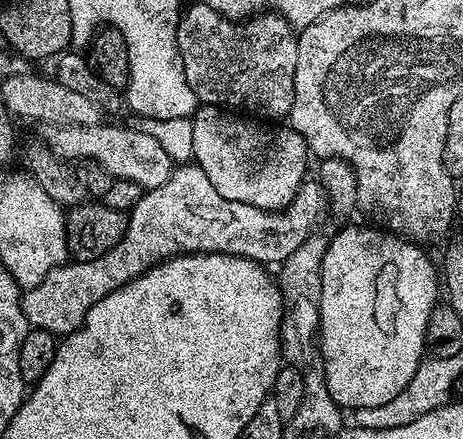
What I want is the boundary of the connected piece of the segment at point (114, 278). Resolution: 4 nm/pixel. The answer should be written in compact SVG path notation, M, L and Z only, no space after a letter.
M196 163L190 165L179 164L168 179L168 183L160 183L160 187L148 189L143 192L140 203L130 210L126 222L126 230L120 243L100 259L91 261L71 260L64 265L58 265L36 287L25 290L22 295L22 310L26 316L27 326L43 329L55 335L74 333L86 321L88 311L104 295L112 295L120 287L132 283L136 278L149 271L161 261L170 257L181 257L195 253L223 253L247 257L267 267L281 266L283 261L311 236L314 224L322 217L322 201L324 205L324 190L321 184L306 183L301 186L300 192L292 199L287 209L275 211L252 207L248 203L236 203L232 199L224 199L216 187L208 180L208 175Z

